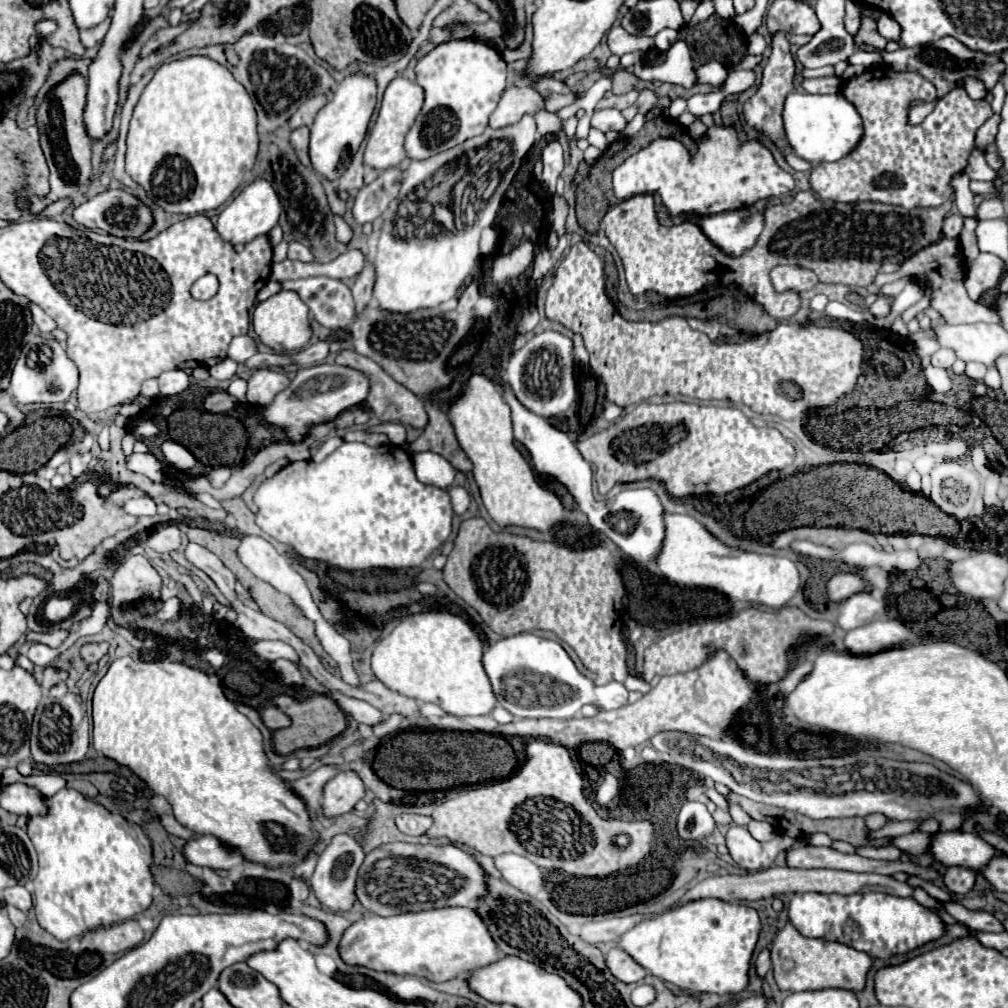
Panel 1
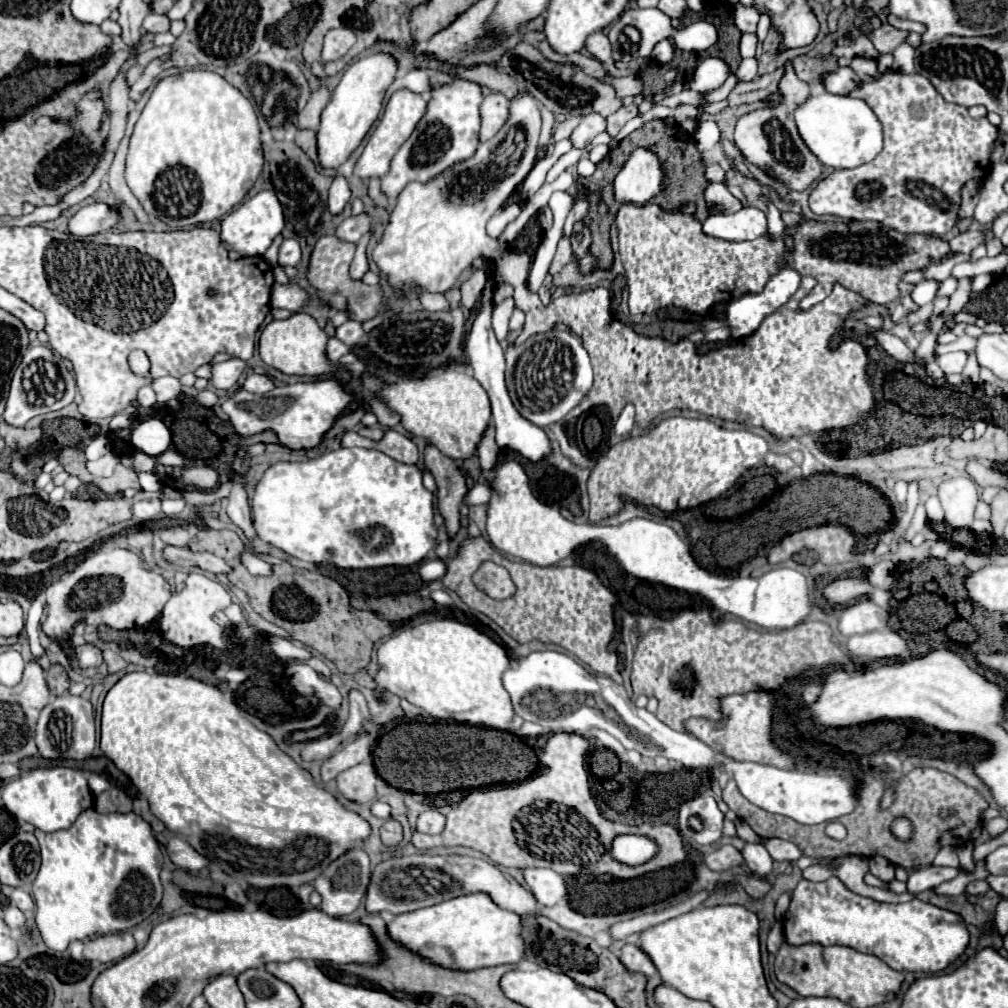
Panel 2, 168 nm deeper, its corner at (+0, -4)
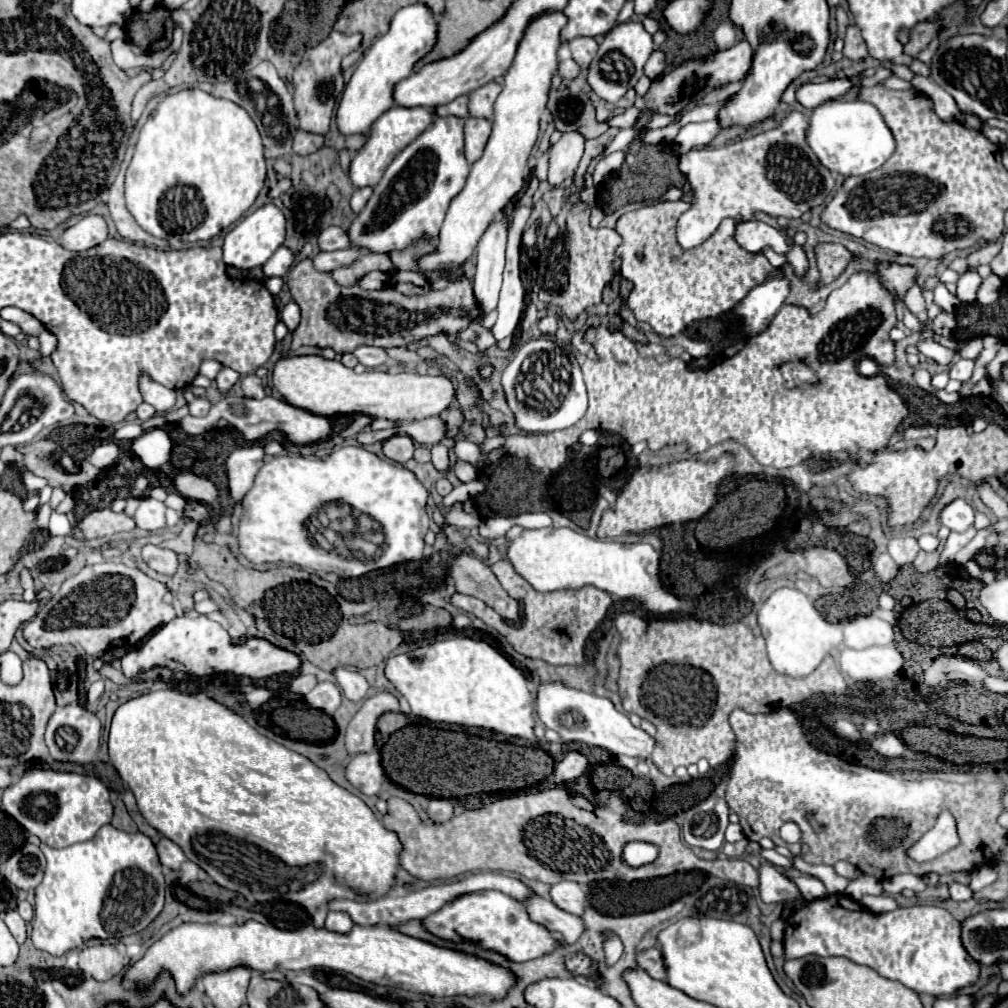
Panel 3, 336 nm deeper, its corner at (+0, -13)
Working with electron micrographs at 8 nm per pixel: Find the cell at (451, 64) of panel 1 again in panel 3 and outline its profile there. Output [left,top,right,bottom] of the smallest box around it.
[347,117,471,253]

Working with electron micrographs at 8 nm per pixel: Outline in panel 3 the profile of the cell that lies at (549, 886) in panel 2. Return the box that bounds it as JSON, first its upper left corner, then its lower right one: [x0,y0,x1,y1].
[551,881,591,915]

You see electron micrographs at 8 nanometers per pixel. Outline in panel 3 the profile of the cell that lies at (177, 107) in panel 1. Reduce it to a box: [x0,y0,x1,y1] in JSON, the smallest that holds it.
[125,89,266,243]

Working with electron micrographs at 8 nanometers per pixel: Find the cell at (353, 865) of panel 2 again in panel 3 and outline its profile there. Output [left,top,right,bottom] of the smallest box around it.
[325,911,355,933]

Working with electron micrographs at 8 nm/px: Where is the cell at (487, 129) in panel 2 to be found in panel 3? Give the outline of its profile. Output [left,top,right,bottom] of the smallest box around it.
[463,117,491,163]

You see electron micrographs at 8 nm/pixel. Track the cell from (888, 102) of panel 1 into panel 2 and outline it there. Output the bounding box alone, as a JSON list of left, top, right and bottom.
[809,70,997,236]

